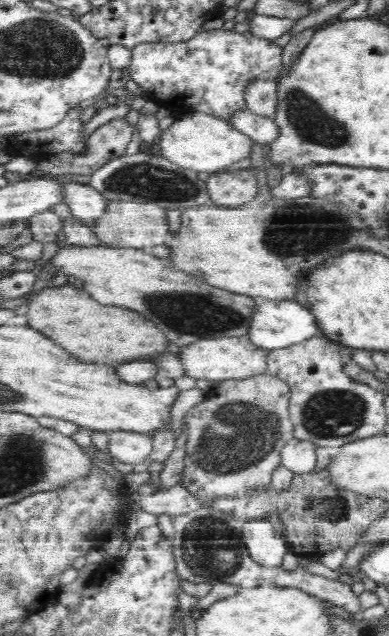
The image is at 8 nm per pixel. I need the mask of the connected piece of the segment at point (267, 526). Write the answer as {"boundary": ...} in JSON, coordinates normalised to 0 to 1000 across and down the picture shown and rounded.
{"boundary":[[[643,816],[625,824],[622,843],[640,873],[679,888],[725,887],[738,855],[702,821],[689,816]]]}

